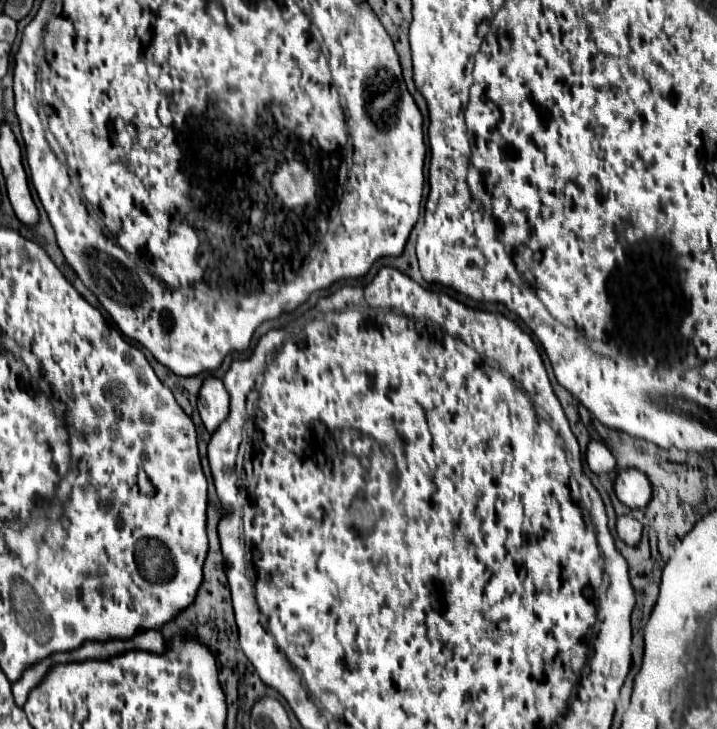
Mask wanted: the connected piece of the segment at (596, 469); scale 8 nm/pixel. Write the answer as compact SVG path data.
M590 441L588 449L586 449L586 463L590 467L592 473L602 475L602 473L610 473L616 467L616 459L610 453L610 449L600 443L600 441Z

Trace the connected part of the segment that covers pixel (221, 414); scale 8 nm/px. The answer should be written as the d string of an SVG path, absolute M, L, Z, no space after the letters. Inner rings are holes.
M208 377L198 393L198 411L208 433L214 433L228 417L228 393L224 383L216 377Z

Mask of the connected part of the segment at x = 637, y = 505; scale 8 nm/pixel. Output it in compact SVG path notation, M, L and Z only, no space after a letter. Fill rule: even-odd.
M626 469L620 471L620 475L614 481L614 493L630 509L642 509L648 505L652 497L652 487L638 469Z

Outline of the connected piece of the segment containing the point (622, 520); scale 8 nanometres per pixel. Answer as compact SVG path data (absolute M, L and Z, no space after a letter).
M624 515L616 519L616 533L626 545L636 545L642 537L642 525L634 517Z

